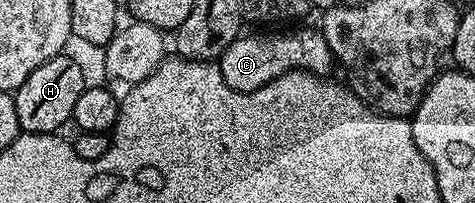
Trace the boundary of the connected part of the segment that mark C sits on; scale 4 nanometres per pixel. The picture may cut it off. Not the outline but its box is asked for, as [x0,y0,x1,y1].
[216,26,336,92]

